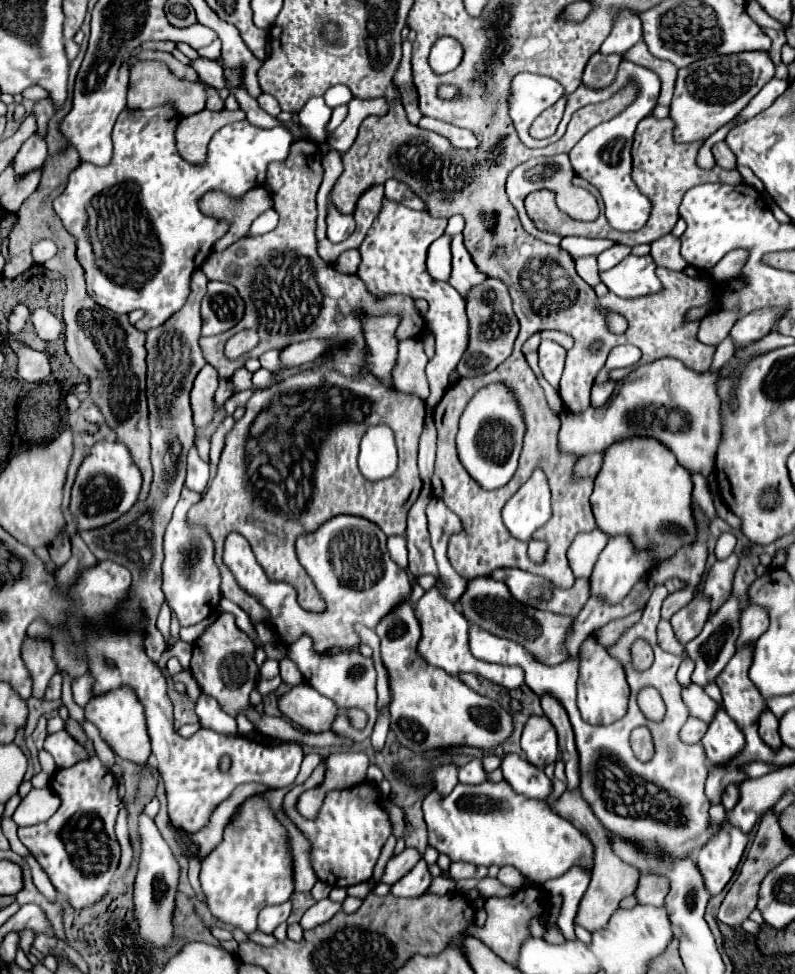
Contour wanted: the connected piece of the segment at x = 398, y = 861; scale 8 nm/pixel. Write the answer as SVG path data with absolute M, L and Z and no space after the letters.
M405 848L399 856L395 856L395 858L389 860L389 864L385 866L385 872L383 872L383 876L381 876L379 882L393 886L393 884L395 884L397 880L401 880L419 860L421 860L421 854L419 854L417 850Z

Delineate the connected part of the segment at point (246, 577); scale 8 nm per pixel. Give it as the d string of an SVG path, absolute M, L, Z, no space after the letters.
M335 516L315 532L299 538L301 566L313 578L317 592L325 600L325 612L305 612L297 604L297 592L293 586L267 580L263 568L255 562L249 542L241 534L233 532L227 536L223 560L241 588L259 598L269 610L271 624L283 636L285 644L295 642L301 634L309 634L317 652L329 652L357 646L359 642L353 632L355 624L375 628L393 606L409 596L409 576L389 558L385 540L387 536L375 524L357 516Z

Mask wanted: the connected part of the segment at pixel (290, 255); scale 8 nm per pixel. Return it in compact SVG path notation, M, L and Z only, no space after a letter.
M309 140L293 142L291 154L285 160L285 164L271 162L267 167L265 188L271 192L271 196L275 200L273 208L275 208L275 212L279 212L279 226L273 232L263 234L263 236L241 238L223 252L211 252L209 258L205 260L205 264L201 266L201 270L209 276L209 280L219 280L219 282L227 282L227 284L235 286L239 290L239 294L243 296L245 306L247 306L243 320L233 330L227 330L227 332L211 336L211 338L201 338L201 348L205 352L205 360L209 364L213 364L217 370L229 370L229 368L235 370L237 362L231 364L225 358L223 348L225 348L225 342L233 334L237 334L239 330L245 330L245 328L259 330L259 338L261 338L257 350L251 352L249 356L257 356L257 354L263 354L267 350L283 350L293 342L303 342L309 338L333 338L333 336L345 336L345 338L355 336L357 340L365 338L359 314L363 312L367 316L373 316L371 310L375 308L373 306L375 302L371 302L363 280L357 274L337 272L333 268L333 264L325 262L317 254L315 194L317 194L317 188L321 184L321 178L323 178L323 168L321 168L321 152L319 152L317 144L313 144Z

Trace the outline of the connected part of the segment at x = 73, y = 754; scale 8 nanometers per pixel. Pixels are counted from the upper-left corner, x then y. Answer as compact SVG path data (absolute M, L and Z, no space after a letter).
M65 730L47 734L43 748L55 758L57 768L69 768L71 764L75 764L87 756L85 750Z

